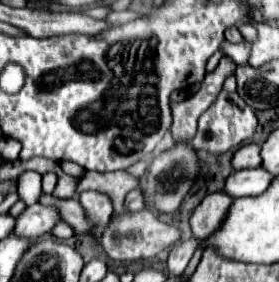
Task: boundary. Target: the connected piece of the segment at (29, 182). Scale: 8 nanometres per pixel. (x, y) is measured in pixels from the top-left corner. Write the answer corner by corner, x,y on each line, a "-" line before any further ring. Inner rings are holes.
25,171
19,177
19,197
33,205
39,199
39,191
37,191
37,171

